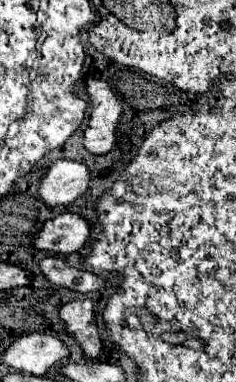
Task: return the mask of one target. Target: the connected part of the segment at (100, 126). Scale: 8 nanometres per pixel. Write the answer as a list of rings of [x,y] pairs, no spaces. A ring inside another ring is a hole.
[[[90,79],[86,83],[86,91],[90,93],[92,111],[84,131],[84,147],[98,155],[110,153],[118,141],[116,129],[122,117],[122,103],[104,79]]]

